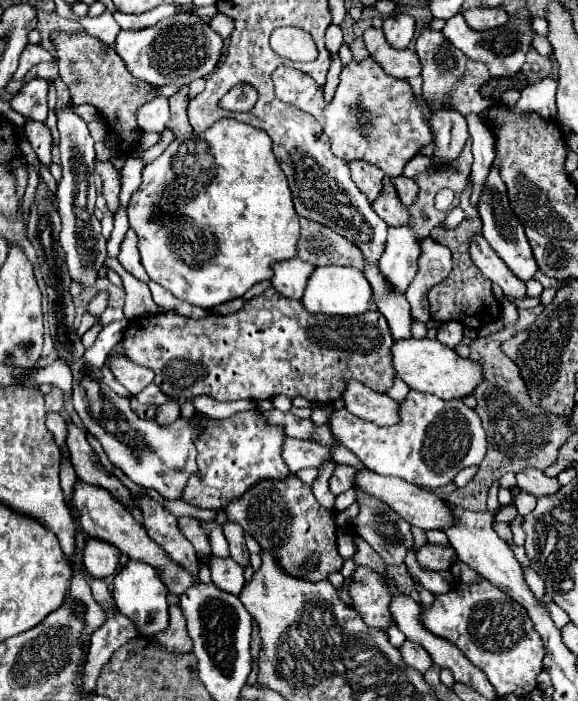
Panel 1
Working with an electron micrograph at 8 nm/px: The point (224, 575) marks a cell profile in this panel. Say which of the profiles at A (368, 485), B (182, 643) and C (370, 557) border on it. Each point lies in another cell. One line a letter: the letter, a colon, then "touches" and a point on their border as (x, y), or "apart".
A: apart
B: apart
C: apart

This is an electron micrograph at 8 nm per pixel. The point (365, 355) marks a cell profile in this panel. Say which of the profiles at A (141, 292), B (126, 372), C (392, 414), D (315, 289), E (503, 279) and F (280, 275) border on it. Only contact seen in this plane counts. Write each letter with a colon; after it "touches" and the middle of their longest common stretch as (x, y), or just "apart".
A: touches (145, 314)
B: touches (141, 365)
C: touches (362, 384)
D: touches (331, 314)
E: apart
F: touches (283, 294)

